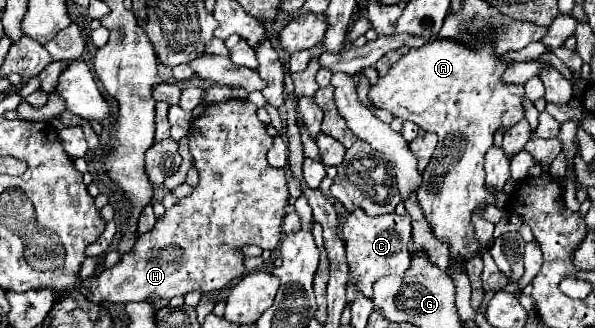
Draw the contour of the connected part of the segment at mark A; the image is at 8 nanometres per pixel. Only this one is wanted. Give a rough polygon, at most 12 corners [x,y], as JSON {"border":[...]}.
{"border":[[434,39],[370,101],[438,135],[418,201],[452,257],[478,253],[492,135],[524,119],[516,61]]}

